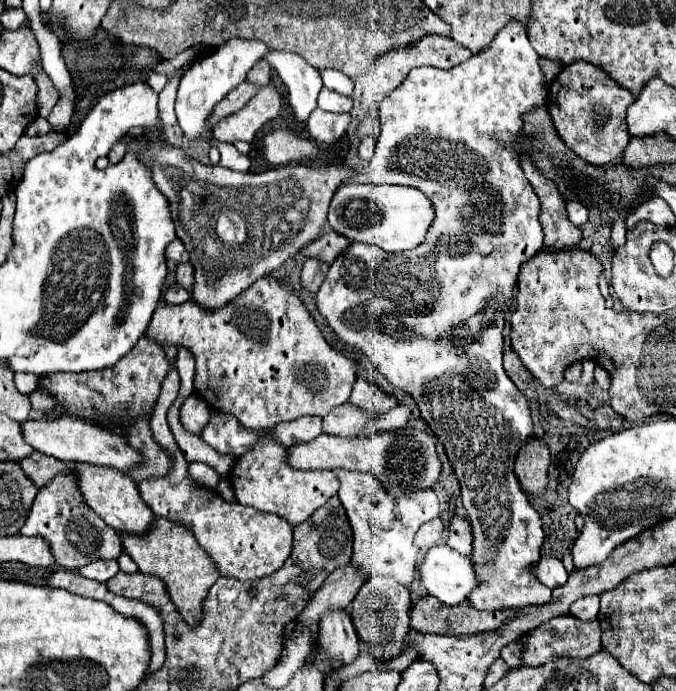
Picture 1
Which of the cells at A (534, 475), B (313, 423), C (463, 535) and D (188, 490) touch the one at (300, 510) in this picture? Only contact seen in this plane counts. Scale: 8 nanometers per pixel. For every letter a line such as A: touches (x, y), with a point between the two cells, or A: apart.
A: apart
B: touches (276, 438)
C: apart
D: touches (265, 512)

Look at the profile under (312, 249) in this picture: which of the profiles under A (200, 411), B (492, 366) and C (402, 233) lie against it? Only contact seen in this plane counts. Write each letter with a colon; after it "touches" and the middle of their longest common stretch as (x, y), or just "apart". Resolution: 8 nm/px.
A: apart
B: touches (340, 253)
C: touches (341, 234)

